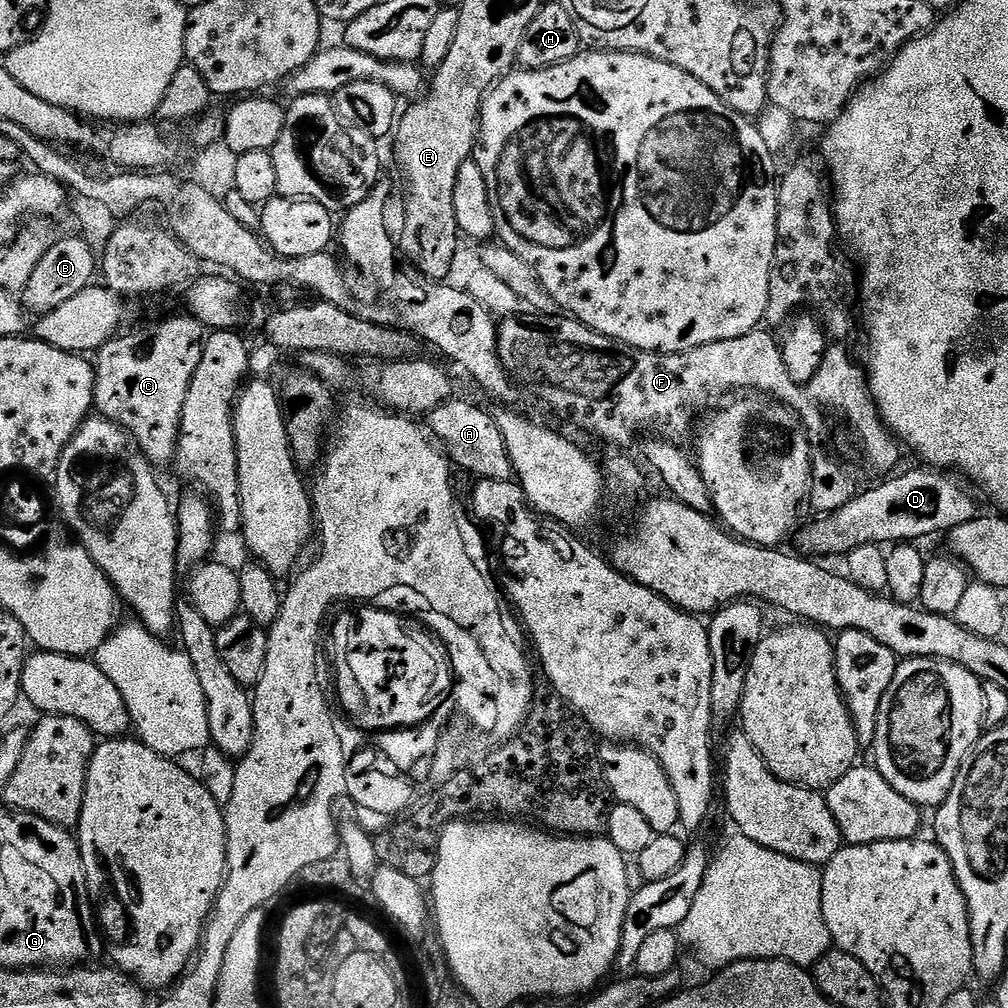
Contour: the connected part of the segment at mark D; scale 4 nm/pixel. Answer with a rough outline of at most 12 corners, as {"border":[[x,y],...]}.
{"border":[[924,466],[863,489],[799,533],[803,551],[920,542],[977,516]]}

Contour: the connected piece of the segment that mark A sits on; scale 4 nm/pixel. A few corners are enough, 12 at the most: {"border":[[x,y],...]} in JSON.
{"border":[[454,398],[429,431],[458,468],[513,477],[495,417]]}

